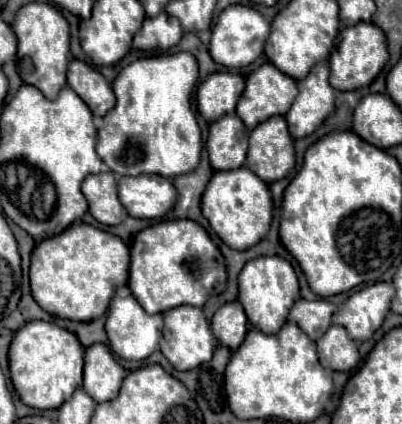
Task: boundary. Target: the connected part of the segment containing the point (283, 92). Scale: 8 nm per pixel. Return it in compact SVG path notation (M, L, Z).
M272 63L260 65L246 81L246 89L236 105L236 115L248 129L274 115L288 113L296 99L296 81L280 73Z

